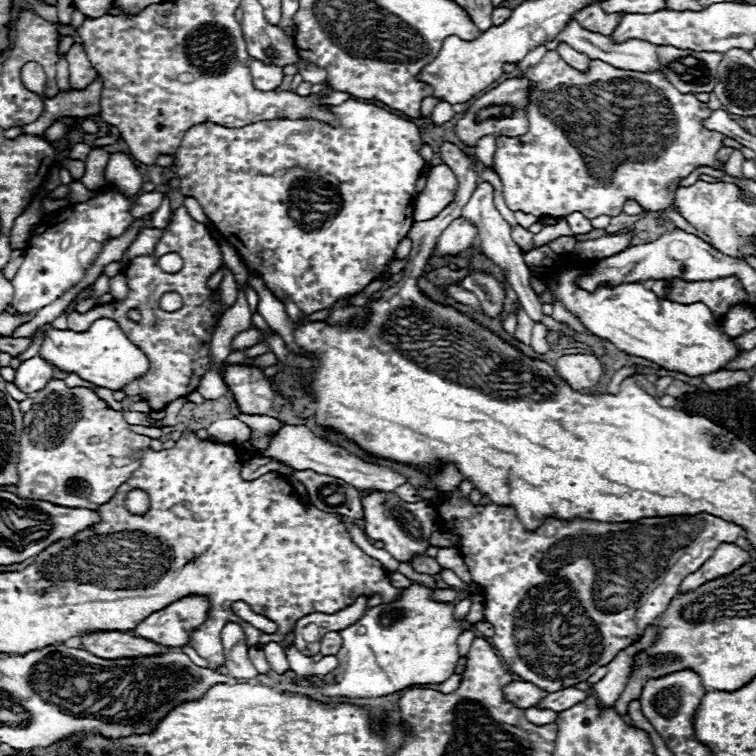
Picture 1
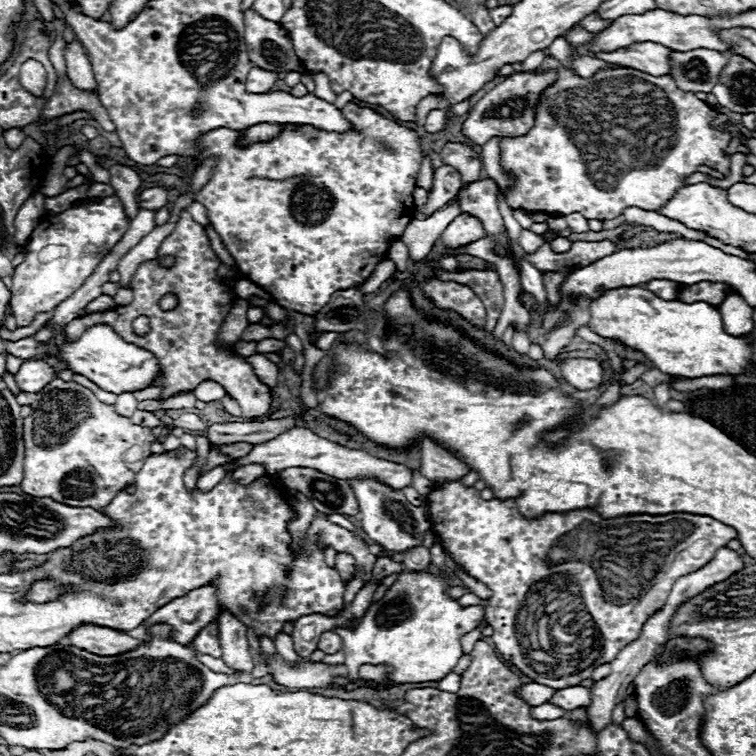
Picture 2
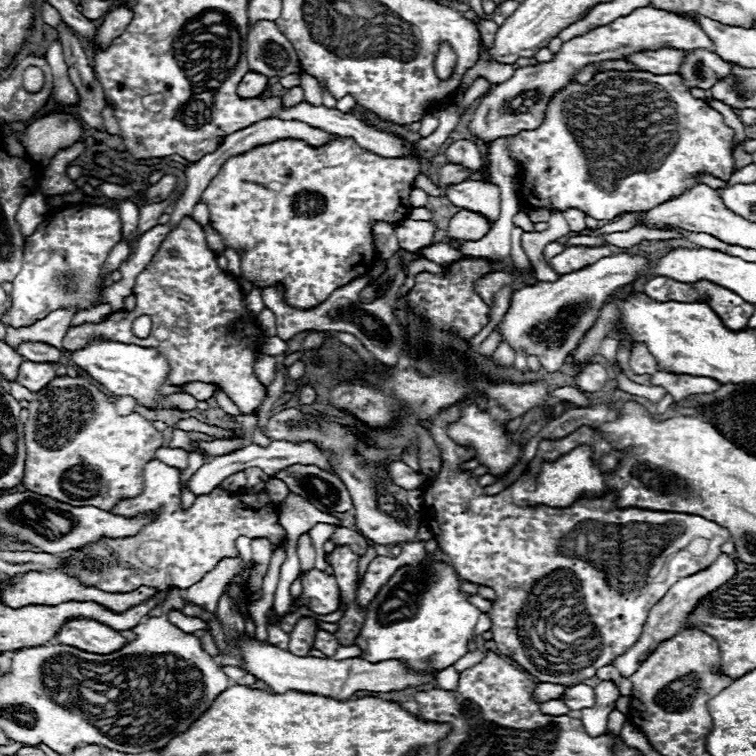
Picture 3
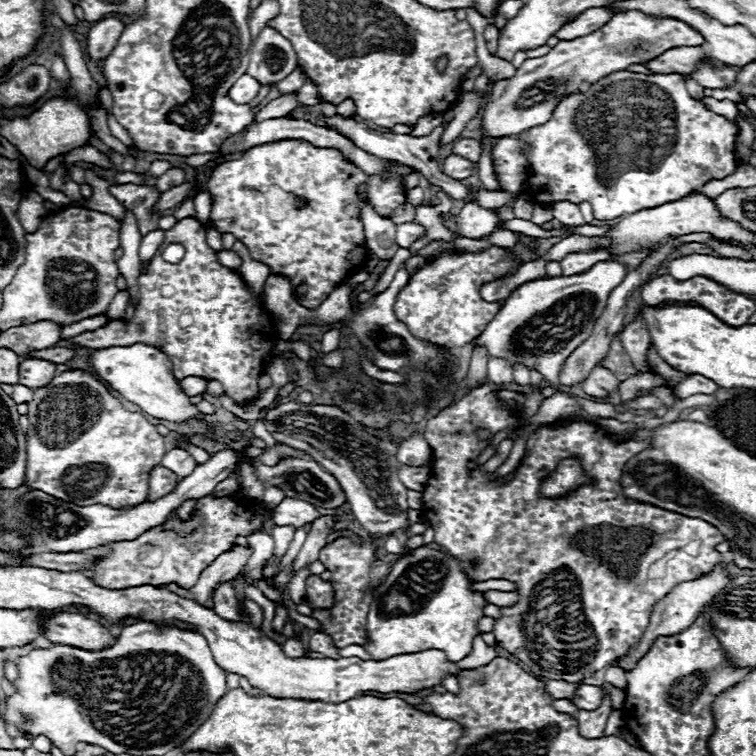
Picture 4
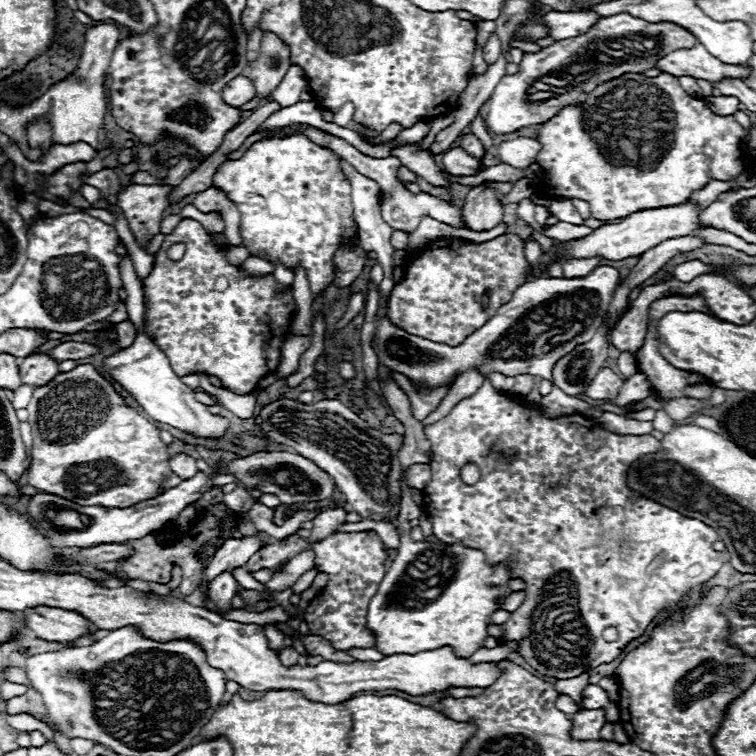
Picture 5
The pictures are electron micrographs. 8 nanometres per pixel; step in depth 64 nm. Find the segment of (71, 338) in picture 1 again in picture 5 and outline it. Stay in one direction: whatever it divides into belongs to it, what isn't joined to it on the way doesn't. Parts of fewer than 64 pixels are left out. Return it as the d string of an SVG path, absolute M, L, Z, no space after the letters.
M138 334L134 344L122 350L116 350L112 355L102 360L102 366L112 380L116 380L142 408L144 412L164 424L170 424L174 428L192 432L200 438L220 438L224 436L228 428L228 420L222 416L214 416L208 412L204 404L200 404L194 398L194 392L180 382L180 378L170 368L170 362L166 354L144 334Z

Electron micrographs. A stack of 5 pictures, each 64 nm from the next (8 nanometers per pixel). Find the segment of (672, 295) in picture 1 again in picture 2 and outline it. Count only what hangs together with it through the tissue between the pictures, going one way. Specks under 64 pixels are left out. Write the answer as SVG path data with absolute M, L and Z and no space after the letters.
M698 282L690 286L682 286L678 292L680 302L708 302L710 306L718 308L728 292L736 292L732 286L722 282Z

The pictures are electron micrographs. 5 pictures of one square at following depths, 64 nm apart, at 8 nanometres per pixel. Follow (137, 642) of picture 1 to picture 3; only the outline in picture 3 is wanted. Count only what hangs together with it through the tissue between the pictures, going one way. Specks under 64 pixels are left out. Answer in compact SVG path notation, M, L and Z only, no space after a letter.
M86 618L68 620L56 638L66 646L76 646L92 654L110 654L128 644L128 640L118 630Z

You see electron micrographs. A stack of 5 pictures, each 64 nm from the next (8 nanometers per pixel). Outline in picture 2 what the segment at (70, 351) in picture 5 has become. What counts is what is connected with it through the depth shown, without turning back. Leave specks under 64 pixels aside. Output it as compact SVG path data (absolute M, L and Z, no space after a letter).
M22 338L18 342L10 342L10 340L4 340L4 348L8 354L12 356L18 356L18 358L36 358L38 354L44 354L46 352L46 344L42 346L36 346L34 338Z

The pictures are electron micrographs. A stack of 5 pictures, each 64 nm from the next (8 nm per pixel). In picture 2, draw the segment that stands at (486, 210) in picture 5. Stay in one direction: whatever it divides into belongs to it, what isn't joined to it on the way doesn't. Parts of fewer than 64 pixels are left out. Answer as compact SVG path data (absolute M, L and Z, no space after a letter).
M460 214L448 224L448 228L440 236L440 240L442 240L444 248L456 250L470 242L480 240L482 236L484 236L484 228L480 226L480 222L476 222L476 218L472 218L468 214Z

